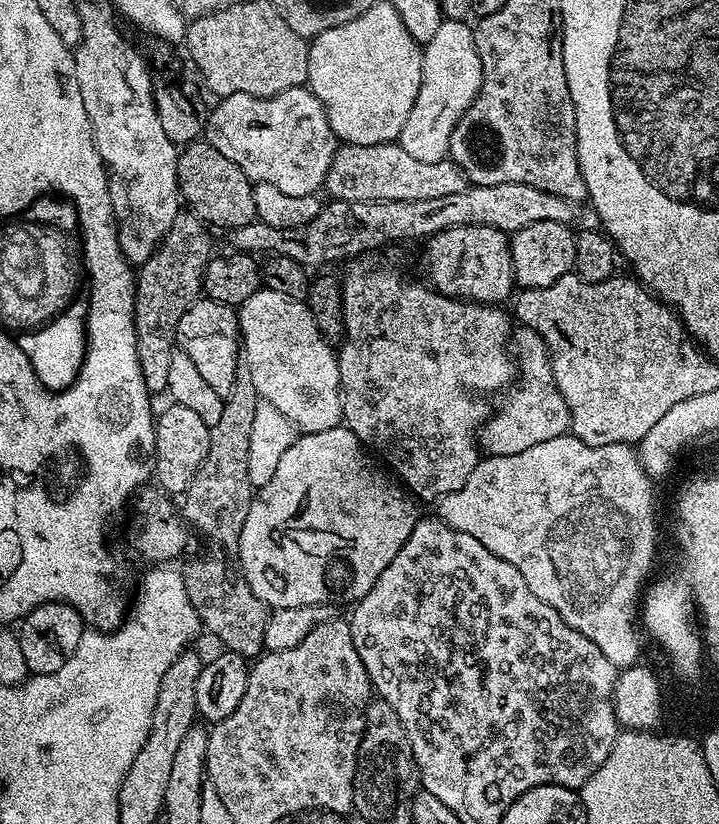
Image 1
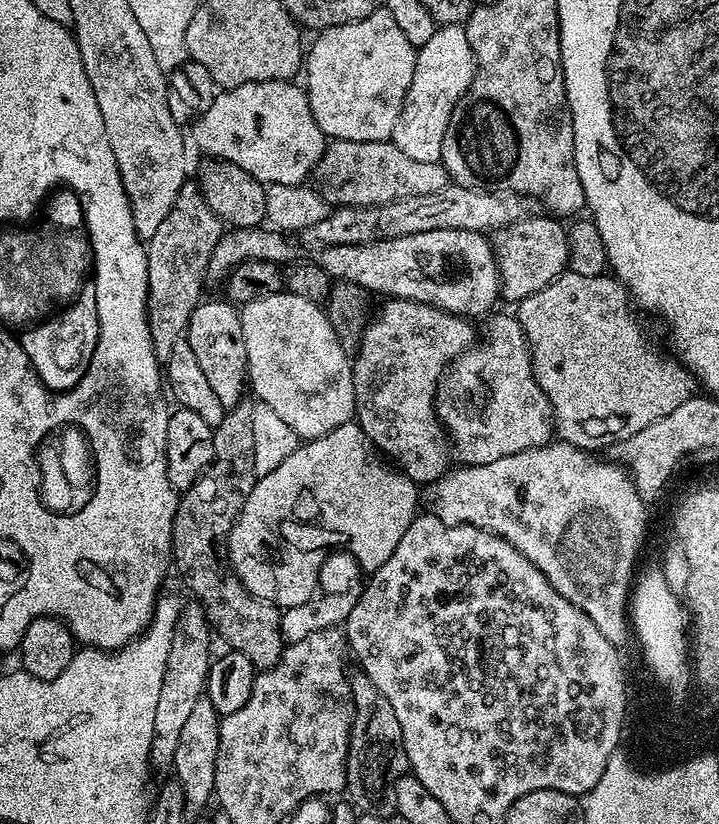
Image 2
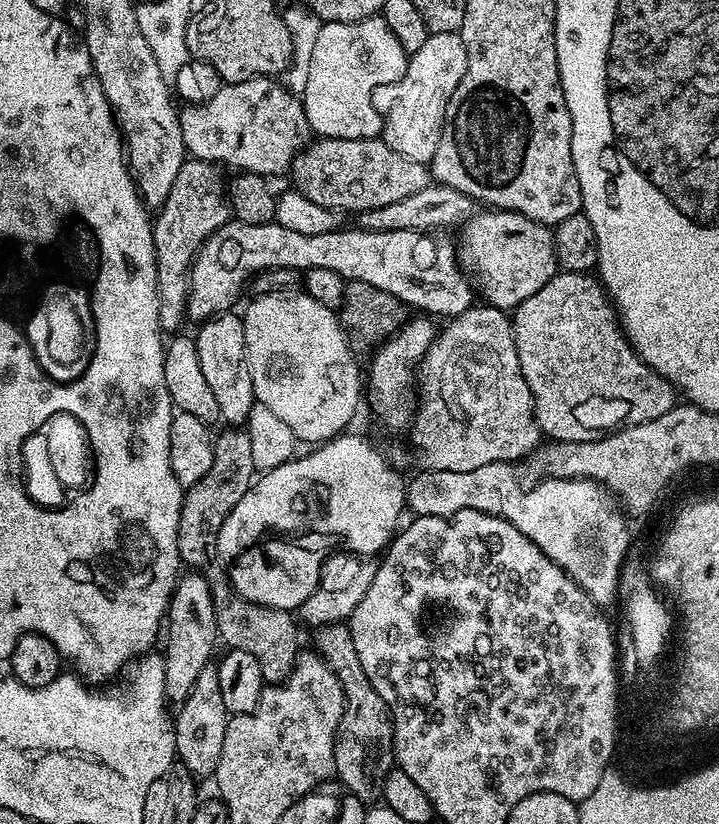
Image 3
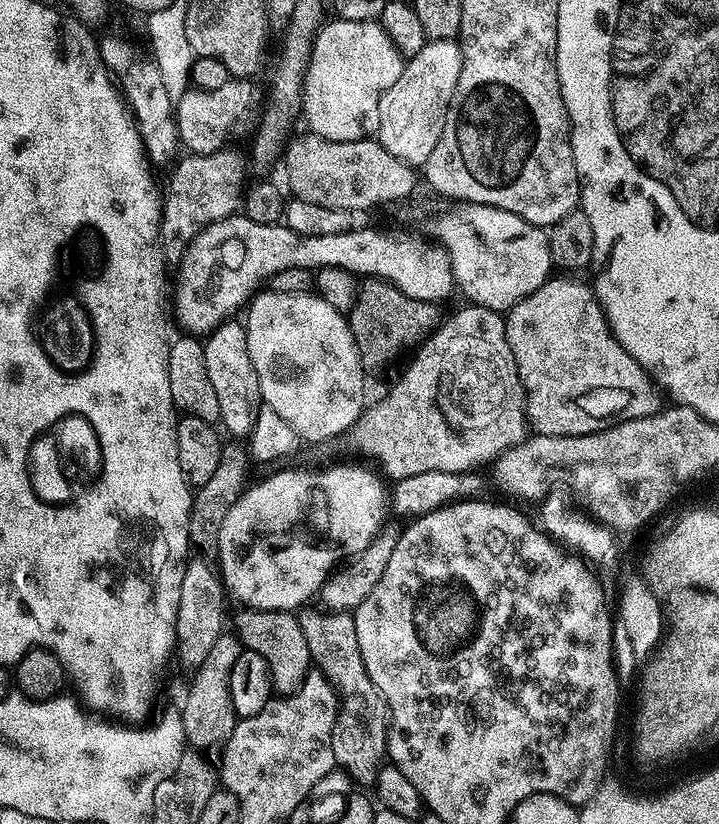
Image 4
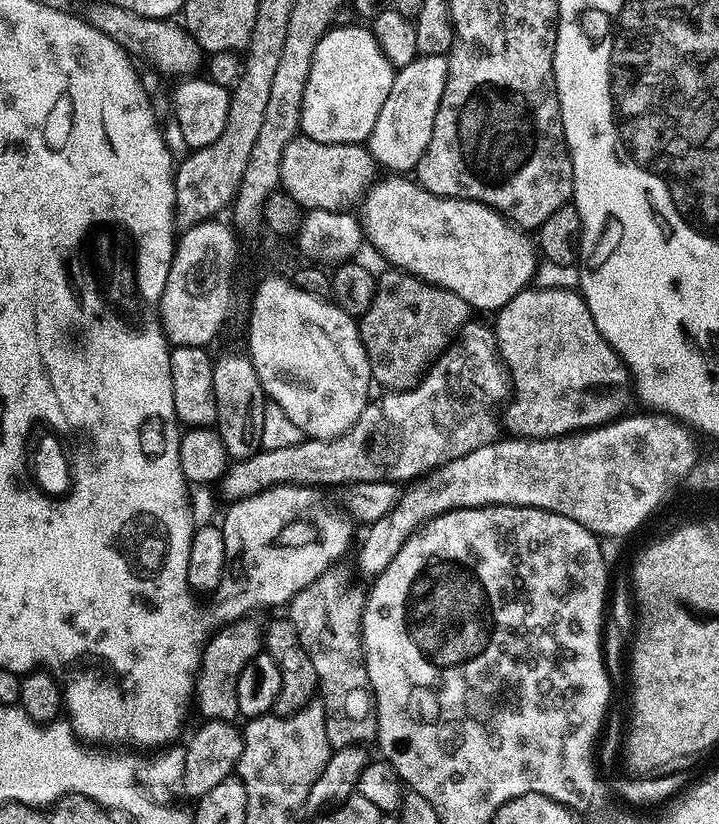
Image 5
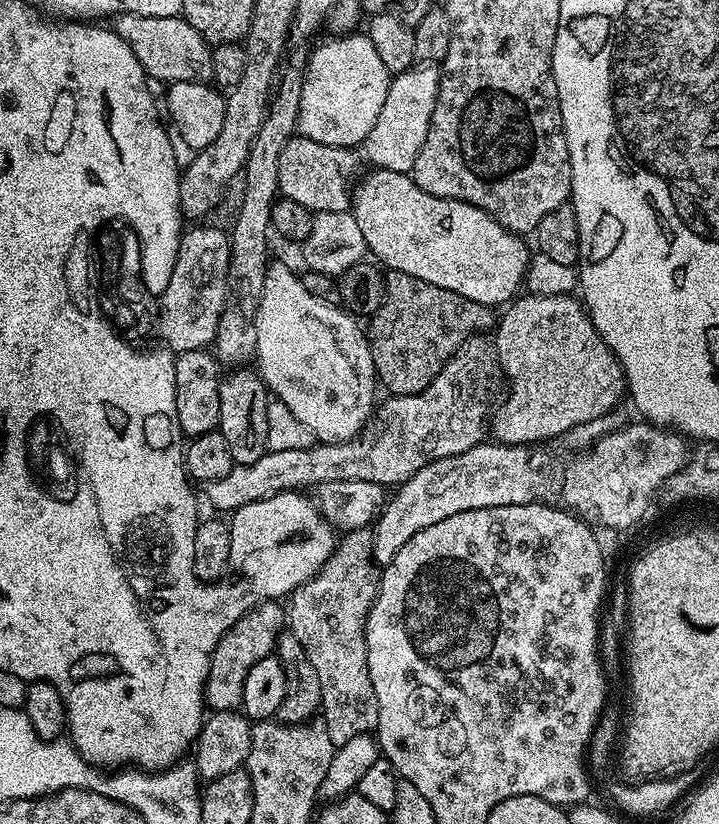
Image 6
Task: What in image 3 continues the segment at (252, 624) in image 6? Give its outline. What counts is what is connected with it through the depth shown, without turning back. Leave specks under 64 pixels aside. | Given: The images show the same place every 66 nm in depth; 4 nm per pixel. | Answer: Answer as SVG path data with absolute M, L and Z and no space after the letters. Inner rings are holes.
M209 666L198 674L198 682L194 682L192 693L182 702L180 713L174 716L174 739L176 755L180 762L189 768L189 773L197 772L200 776L211 777L218 766L218 758L222 758L222 742L226 738L226 730L230 713L226 702L222 700L218 682L218 672Z

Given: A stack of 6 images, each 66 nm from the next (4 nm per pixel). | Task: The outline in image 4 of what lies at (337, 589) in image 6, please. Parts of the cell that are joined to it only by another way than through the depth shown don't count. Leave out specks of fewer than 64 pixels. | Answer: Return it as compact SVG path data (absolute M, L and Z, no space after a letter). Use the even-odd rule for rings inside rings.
M308 611L299 613L302 634L306 634L306 646L312 655L313 665L332 684L338 697L338 711L332 731L334 758L357 785L375 785L376 776L388 755L390 713L384 697L366 670L366 662L358 646L356 621L348 614L323 616L320 612Z

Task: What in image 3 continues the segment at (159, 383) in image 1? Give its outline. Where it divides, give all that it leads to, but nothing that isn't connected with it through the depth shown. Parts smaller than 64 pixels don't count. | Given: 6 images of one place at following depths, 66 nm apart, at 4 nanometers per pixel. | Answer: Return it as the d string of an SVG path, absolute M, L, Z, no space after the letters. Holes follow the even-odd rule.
M185 159L184 165L170 186L166 202L160 205L154 216L152 237L156 251L156 285L160 295L158 318L161 329L172 334L180 323L185 323L189 272L192 261L200 247L230 220L230 201L226 195L226 176L216 169L217 165L210 160ZM176 328L176 329L175 329Z

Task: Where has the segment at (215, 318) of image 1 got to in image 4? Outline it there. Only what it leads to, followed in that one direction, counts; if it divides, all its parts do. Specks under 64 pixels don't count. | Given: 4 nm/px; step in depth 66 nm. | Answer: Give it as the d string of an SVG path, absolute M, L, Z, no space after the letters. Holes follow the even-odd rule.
M233 318L224 321L209 332L203 341L206 354L206 375L214 386L218 397L220 424L223 431L229 432L229 437L247 438L254 430L254 422L258 418L262 401L258 386L258 370L254 370L254 362L250 362L248 343L246 342L246 327L239 319Z

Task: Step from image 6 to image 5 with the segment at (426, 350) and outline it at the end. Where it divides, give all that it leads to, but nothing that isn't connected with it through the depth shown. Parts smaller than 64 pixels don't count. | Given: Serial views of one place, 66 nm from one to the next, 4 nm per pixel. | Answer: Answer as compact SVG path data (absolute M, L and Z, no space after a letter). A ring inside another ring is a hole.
M387 270L379 273L376 282L376 293L370 302L366 314L359 317L358 327L362 346L366 350L366 358L370 362L372 379L384 390L402 392L405 388L412 388L420 380L428 365L444 351L452 342L454 335L470 320L468 304L458 294L440 288L437 284L429 284L411 272Z

